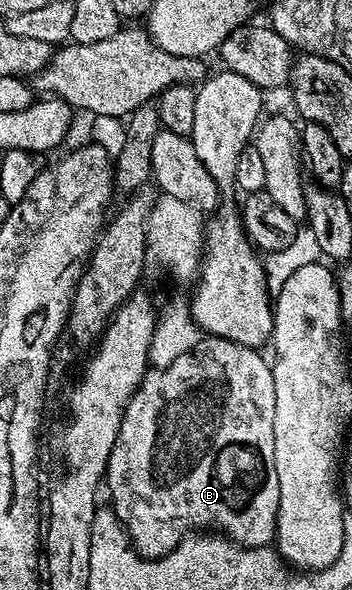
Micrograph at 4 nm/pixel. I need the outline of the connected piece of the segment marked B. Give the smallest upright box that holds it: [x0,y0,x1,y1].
[105,336,279,560]

